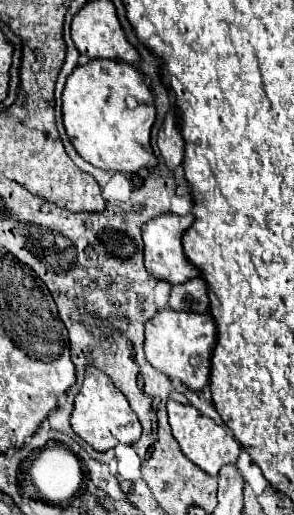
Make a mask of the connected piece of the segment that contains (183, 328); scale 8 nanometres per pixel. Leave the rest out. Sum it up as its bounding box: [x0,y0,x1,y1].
[146,309,218,391]

